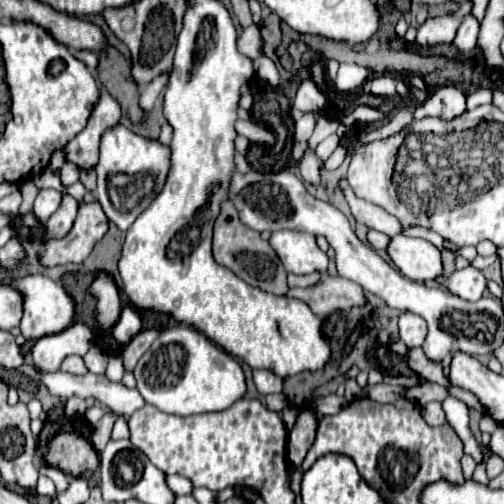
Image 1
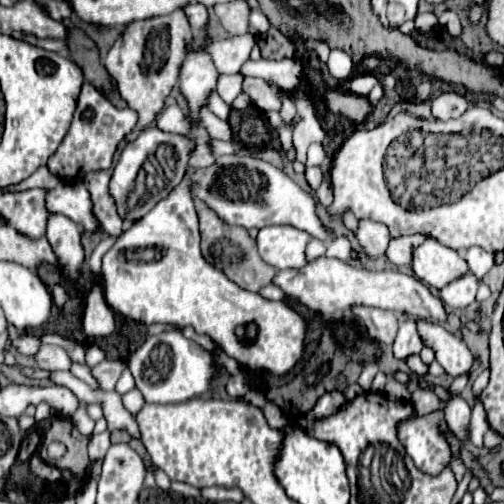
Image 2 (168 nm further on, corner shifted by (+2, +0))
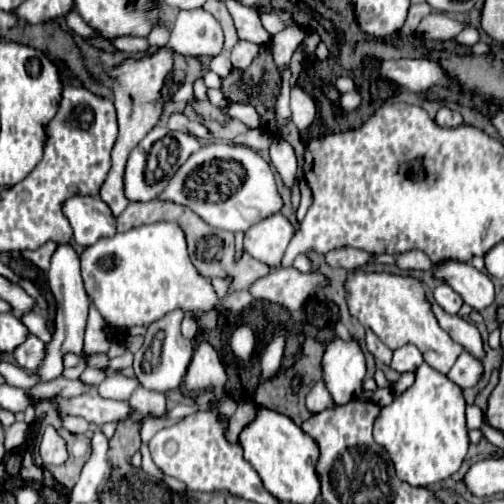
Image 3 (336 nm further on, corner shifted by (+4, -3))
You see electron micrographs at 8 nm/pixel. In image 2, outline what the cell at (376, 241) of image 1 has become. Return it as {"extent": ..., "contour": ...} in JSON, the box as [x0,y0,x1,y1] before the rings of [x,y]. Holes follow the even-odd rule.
{"extent":[386,235,426,267],"contour":[[[410,235],[410,237],[392,239],[390,245],[388,245],[388,251],[386,251],[386,257],[388,257],[396,267],[410,265],[410,263],[412,263],[412,251],[414,251],[414,247],[422,245],[424,241],[426,241],[426,237],[422,237],[422,235]]]}

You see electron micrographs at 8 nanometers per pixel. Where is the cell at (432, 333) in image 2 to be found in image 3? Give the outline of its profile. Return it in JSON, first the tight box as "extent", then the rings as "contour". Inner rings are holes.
{"extent":[348,272,464,374],"contour":[[[358,272],[356,276],[350,274],[348,278],[348,306],[350,312],[366,326],[376,332],[376,336],[390,348],[396,350],[404,344],[414,344],[424,354],[424,360],[438,372],[446,374],[458,356],[464,352],[460,344],[456,344],[448,332],[444,332],[432,310],[430,304],[424,300],[424,286],[416,278],[406,276],[392,276],[392,274],[364,274]]]}

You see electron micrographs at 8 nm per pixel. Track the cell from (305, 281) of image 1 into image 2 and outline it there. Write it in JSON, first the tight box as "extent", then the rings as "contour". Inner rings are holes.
{"extent":[272,257,446,321],"contour":[[[318,257],[302,269],[284,269],[278,271],[272,279],[276,287],[280,287],[288,297],[298,299],[308,309],[330,315],[338,309],[346,309],[352,305],[370,305],[380,309],[390,309],[396,313],[406,313],[410,319],[434,319],[444,321],[446,311],[440,297],[432,295],[430,289],[416,277],[408,277],[398,271],[368,271],[352,267],[340,259]]]}

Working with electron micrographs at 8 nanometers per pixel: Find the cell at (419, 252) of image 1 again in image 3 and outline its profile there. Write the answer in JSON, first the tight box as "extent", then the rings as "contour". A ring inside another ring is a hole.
{"extent":[432,258,494,310],"contour":[[[452,258],[432,262],[432,274],[436,280],[442,280],[450,288],[454,288],[462,296],[462,300],[476,310],[482,310],[494,302],[492,280],[488,278],[488,274],[476,270],[468,262],[458,262]]]}

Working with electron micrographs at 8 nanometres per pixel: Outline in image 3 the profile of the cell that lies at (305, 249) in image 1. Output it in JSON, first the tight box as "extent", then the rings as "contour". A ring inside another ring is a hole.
{"extent":[244,214,296,268],"contour":[[[274,214],[254,224],[244,234],[244,250],[270,268],[280,268],[284,252],[294,234],[296,228],[288,222],[288,218],[282,214]]]}

